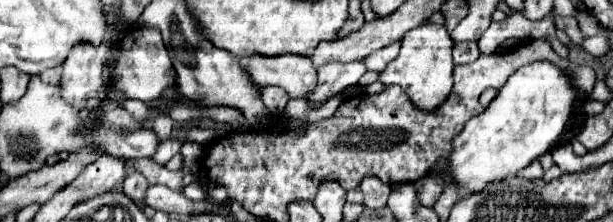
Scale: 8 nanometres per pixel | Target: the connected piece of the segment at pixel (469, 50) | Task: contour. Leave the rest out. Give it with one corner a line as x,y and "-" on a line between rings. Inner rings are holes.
463,41
463,43
455,43
453,45
453,59
457,65
463,63
471,63
479,57
479,47
475,41

